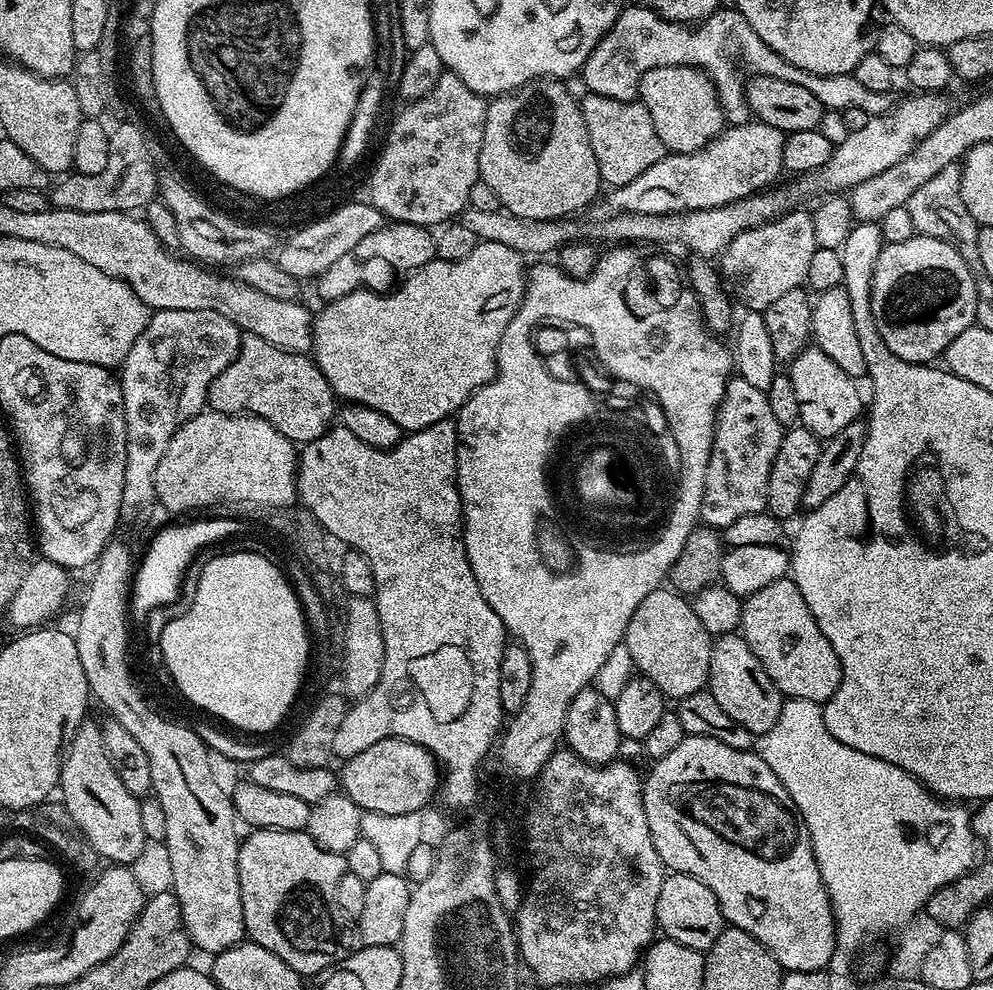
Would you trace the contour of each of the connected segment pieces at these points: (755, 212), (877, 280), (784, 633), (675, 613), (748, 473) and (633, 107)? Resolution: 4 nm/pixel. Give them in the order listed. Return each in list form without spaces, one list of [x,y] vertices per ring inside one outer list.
[[[943,91],[920,92],[912,95],[916,96],[908,96],[905,100],[899,99],[893,103],[890,111],[868,117],[866,126],[862,126],[862,130],[848,133],[846,142],[833,147],[832,156],[826,162],[826,166],[789,179],[792,181],[785,188],[776,186],[771,190],[758,192],[755,196],[747,196],[744,200],[736,200],[733,204],[710,210],[678,212],[674,216],[637,212],[612,214],[609,215],[612,216],[609,220],[602,221],[593,230],[591,239],[593,241],[612,240],[608,242],[647,242],[652,246],[677,244],[693,256],[719,257],[736,235],[752,227],[758,227],[760,224],[768,224],[784,213],[793,211],[799,205],[796,204],[799,200],[804,200],[807,196],[819,197],[824,193],[847,193],[854,186],[866,182],[866,178],[874,178],[874,174],[888,170],[890,166],[894,166],[894,162],[900,162],[906,154],[914,151],[918,142],[922,142],[922,138],[926,138],[930,130],[934,130],[948,117],[950,107],[948,108],[948,100],[944,97]]]
[[[917,234],[910,238],[910,242],[885,244],[882,251],[878,254],[878,262],[874,262],[874,278],[870,286],[870,319],[873,320],[871,320],[871,323],[874,325],[876,333],[882,338],[882,342],[886,342],[886,346],[890,346],[892,353],[906,362],[911,364],[932,364],[935,361],[935,356],[936,359],[943,357],[944,351],[950,346],[950,342],[954,338],[958,338],[958,334],[962,334],[962,330],[966,330],[976,324],[977,306],[976,276],[968,269],[966,262],[962,262],[962,254],[958,254],[958,250],[954,250],[954,246],[950,246],[944,240]]]
[[[791,578],[775,580],[770,586],[762,586],[762,590],[743,597],[738,632],[785,697],[823,705],[838,690],[838,654],[834,654],[834,646],[826,642],[826,634],[818,630],[818,622],[814,622],[814,614],[810,614],[802,590],[798,590]]]
[[[661,586],[642,598],[627,623],[622,644],[641,675],[650,678],[667,699],[679,700],[707,685],[713,639],[694,613],[691,601],[685,595]]]
[[[739,378],[728,381],[716,417],[710,462],[706,466],[700,519],[707,527],[723,530],[738,522],[738,518],[746,518],[746,514],[758,514],[767,509],[770,466],[774,466],[785,431],[770,410],[767,391]]]
[[[589,94],[579,101],[579,105],[590,138],[590,150],[594,150],[594,158],[598,158],[600,179],[609,189],[634,182],[638,174],[650,170],[654,162],[666,155],[662,138],[658,138],[658,130],[654,130],[654,122],[650,119],[650,110],[646,110],[639,99],[619,100]]]

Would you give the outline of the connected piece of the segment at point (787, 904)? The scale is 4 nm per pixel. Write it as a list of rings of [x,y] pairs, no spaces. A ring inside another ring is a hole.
[[[685,735],[682,742],[666,758],[655,761],[651,765],[652,773],[646,776],[644,786],[644,809],[646,822],[650,822],[650,838],[654,838],[654,850],[658,850],[658,858],[662,858],[665,869],[669,873],[681,872],[687,876],[698,878],[702,886],[706,886],[718,898],[720,912],[731,927],[741,928],[762,942],[774,954],[781,969],[790,972],[819,972],[827,969],[832,962],[836,949],[836,923],[832,913],[832,903],[828,897],[826,886],[822,882],[822,874],[818,870],[818,862],[814,858],[814,850],[810,842],[810,834],[806,830],[799,810],[794,806],[790,794],[786,794],[786,786],[774,778],[774,770],[762,762],[762,758],[754,750],[731,748],[726,742],[718,742],[718,738]]]

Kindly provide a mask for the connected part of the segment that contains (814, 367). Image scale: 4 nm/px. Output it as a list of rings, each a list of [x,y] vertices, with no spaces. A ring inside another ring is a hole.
[[[815,346],[803,348],[787,365],[786,375],[794,382],[794,391],[798,398],[800,424],[809,428],[821,441],[829,440],[838,430],[850,426],[850,422],[861,419],[866,408],[866,400],[860,397],[856,389],[857,381],[846,374],[826,354]]]

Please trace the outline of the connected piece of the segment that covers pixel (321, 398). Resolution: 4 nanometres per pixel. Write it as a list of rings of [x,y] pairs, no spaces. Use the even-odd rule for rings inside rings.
[[[244,334],[240,337],[238,354],[232,359],[230,366],[226,366],[226,370],[222,370],[218,378],[214,378],[208,391],[207,407],[211,411],[225,412],[231,416],[247,414],[262,418],[270,422],[270,426],[274,426],[274,430],[278,430],[287,440],[303,446],[328,431],[338,412],[338,397],[311,355],[287,352],[278,346],[272,346],[270,342],[266,342],[266,338]]]

